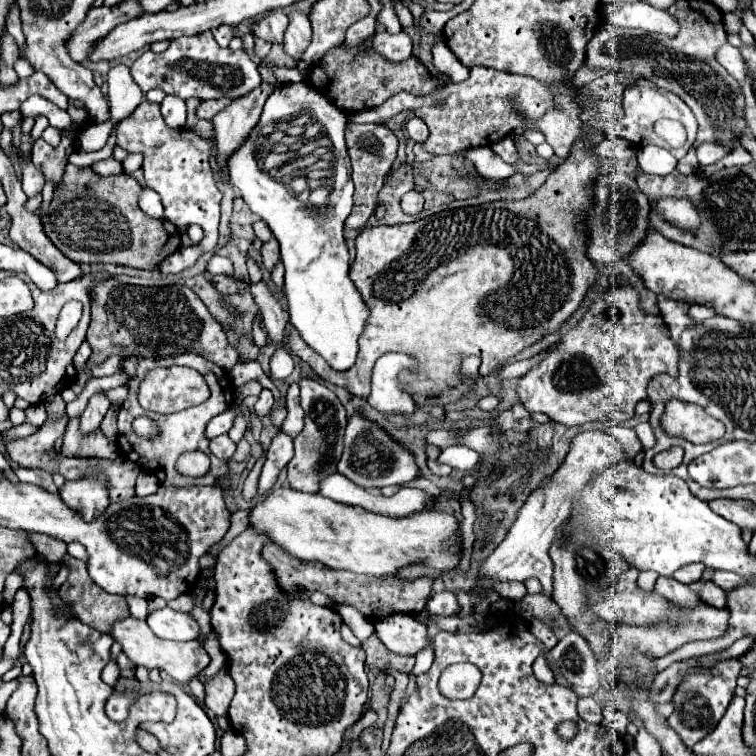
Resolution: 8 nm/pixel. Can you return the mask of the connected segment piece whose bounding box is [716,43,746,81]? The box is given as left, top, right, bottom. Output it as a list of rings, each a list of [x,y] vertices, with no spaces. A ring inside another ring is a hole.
[[[724,43],[720,53],[716,53],[716,61],[720,65],[726,67],[726,71],[734,77],[734,79],[742,79],[746,75],[746,67],[744,67],[744,59],[740,57],[740,53],[736,51],[736,47],[732,47],[730,43]]]

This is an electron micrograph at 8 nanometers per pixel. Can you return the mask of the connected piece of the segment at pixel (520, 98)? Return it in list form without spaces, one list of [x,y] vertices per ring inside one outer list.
[[[474,67],[468,81],[464,83],[446,83],[444,87],[438,87],[430,95],[422,97],[412,93],[396,93],[376,109],[350,115],[350,121],[384,123],[400,111],[414,111],[414,115],[426,121],[430,129],[430,137],[428,141],[424,141],[424,149],[430,155],[452,155],[458,149],[492,145],[504,139],[504,135],[510,135],[516,127],[526,127],[522,123],[524,117],[534,121],[540,119],[540,115],[548,107],[552,107],[552,91],[548,91],[548,87],[544,87],[540,81],[524,75],[502,73],[488,67]]]

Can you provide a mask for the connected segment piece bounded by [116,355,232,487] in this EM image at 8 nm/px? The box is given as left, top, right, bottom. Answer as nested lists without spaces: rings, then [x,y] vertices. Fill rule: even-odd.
[[[176,355],[176,357],[164,357],[164,359],[138,359],[138,357],[126,357],[122,359],[122,371],[128,375],[128,399],[124,401],[124,405],[120,407],[118,411],[118,439],[116,439],[116,445],[118,445],[118,453],[120,457],[126,457],[138,465],[142,465],[144,469],[148,469],[150,473],[154,473],[160,481],[162,487],[188,487],[188,485],[218,485],[222,487],[228,479],[230,479],[230,467],[228,467],[228,461],[222,461],[218,457],[214,457],[208,449],[208,437],[204,433],[208,421],[218,415],[220,411],[224,411],[226,407],[232,405],[232,381],[228,377],[228,373],[220,367],[216,367],[212,361],[204,359],[204,357],[196,357],[196,355]],[[170,365],[184,365],[184,367],[192,367],[196,371],[200,371],[206,379],[208,379],[208,385],[210,385],[210,399],[198,407],[188,407],[184,411],[178,411],[178,413],[170,413],[170,415],[160,415],[160,413],[152,413],[152,411],[144,411],[136,399],[136,391],[138,391],[138,385],[140,381],[144,379],[144,375],[150,371],[150,369],[156,369],[156,367],[170,367]],[[136,417],[150,417],[156,425],[158,425],[158,435],[154,437],[140,437],[134,433],[132,429],[132,421]],[[194,449],[200,449],[204,451],[210,459],[212,459],[212,469],[210,469],[210,475],[202,477],[202,479],[190,479],[190,477],[184,477],[180,473],[174,471],[174,463],[178,459],[178,455],[182,455],[184,451],[194,451]]]

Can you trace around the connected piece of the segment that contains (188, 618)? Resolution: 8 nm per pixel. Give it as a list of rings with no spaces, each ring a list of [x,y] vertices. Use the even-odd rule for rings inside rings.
[[[170,607],[150,613],[146,617],[146,621],[160,639],[192,641],[192,639],[198,639],[198,635],[200,635],[200,627],[192,615],[174,611]]]

